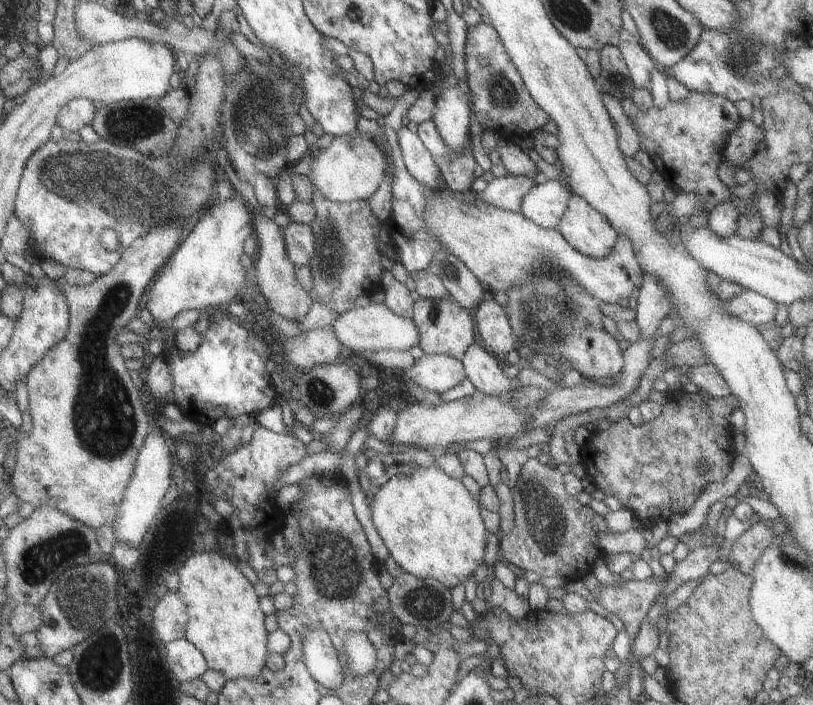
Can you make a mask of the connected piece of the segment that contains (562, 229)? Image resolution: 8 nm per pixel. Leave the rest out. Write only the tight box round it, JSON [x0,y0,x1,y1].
[555,194,619,259]

